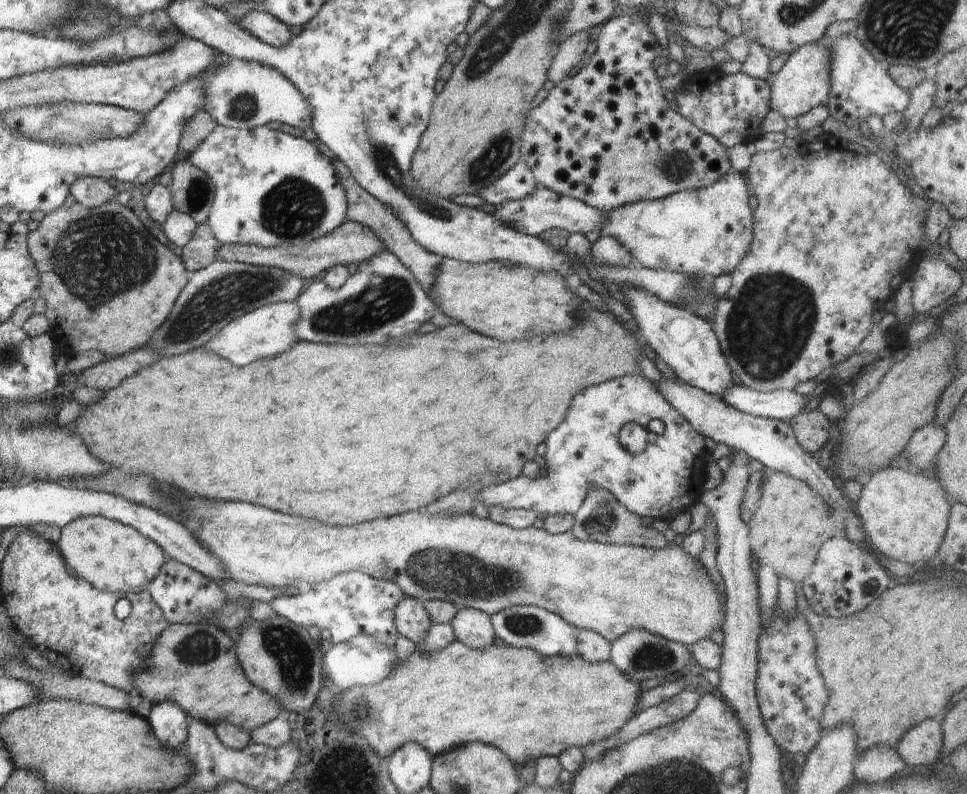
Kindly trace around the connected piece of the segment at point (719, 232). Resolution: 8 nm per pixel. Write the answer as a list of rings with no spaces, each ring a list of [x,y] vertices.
[[[730,168],[710,186],[678,191],[658,200],[634,202],[615,208],[613,212],[605,214],[604,224],[599,229],[600,237],[612,236],[619,240],[620,244],[646,268],[709,278],[731,273],[748,254],[753,240],[753,210],[750,210],[748,205],[751,191],[747,188],[745,179],[744,174]]]

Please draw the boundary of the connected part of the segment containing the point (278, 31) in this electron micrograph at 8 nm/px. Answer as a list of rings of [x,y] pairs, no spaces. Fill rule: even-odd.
[[[259,9],[246,12],[242,16],[242,20],[238,20],[237,24],[250,32],[252,36],[259,38],[261,42],[273,47],[284,48],[294,38],[288,24],[280,22],[276,16],[272,16],[272,14],[260,11]]]

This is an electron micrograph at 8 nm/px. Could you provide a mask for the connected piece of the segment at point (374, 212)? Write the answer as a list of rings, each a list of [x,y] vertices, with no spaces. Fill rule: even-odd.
[[[338,159],[331,160],[334,170],[346,192],[346,198],[348,200],[348,212],[346,218],[348,221],[357,222],[363,224],[366,228],[370,228],[382,242],[388,251],[393,252],[406,268],[410,269],[410,272],[418,280],[418,284],[422,287],[422,290],[430,296],[432,288],[436,288],[436,276],[440,276],[440,257],[426,250],[423,246],[420,246],[414,240],[412,234],[408,230],[408,226],[404,224],[385,204],[382,204],[379,200],[376,200],[375,196],[372,196],[367,190],[364,190],[357,183],[357,180],[350,174],[350,171],[344,163]]]

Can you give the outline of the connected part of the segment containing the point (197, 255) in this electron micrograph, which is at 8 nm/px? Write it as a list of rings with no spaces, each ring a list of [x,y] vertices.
[[[209,223],[197,224],[192,240],[182,248],[181,259],[185,267],[194,273],[217,259],[218,248],[220,242],[216,240]]]

